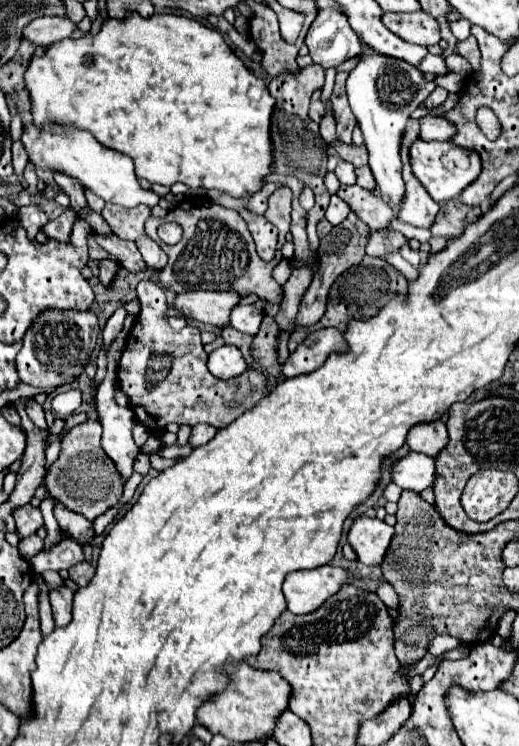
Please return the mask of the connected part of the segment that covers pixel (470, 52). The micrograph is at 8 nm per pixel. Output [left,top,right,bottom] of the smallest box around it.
[455,37,481,72]

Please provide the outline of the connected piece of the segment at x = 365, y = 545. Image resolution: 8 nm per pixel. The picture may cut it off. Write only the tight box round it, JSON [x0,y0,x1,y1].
[349,515,393,567]

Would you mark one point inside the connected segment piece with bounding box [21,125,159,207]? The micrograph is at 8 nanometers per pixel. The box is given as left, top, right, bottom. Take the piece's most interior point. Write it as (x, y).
(110, 174)

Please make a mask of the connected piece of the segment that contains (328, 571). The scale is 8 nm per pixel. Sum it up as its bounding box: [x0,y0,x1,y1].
[283,565,353,615]

